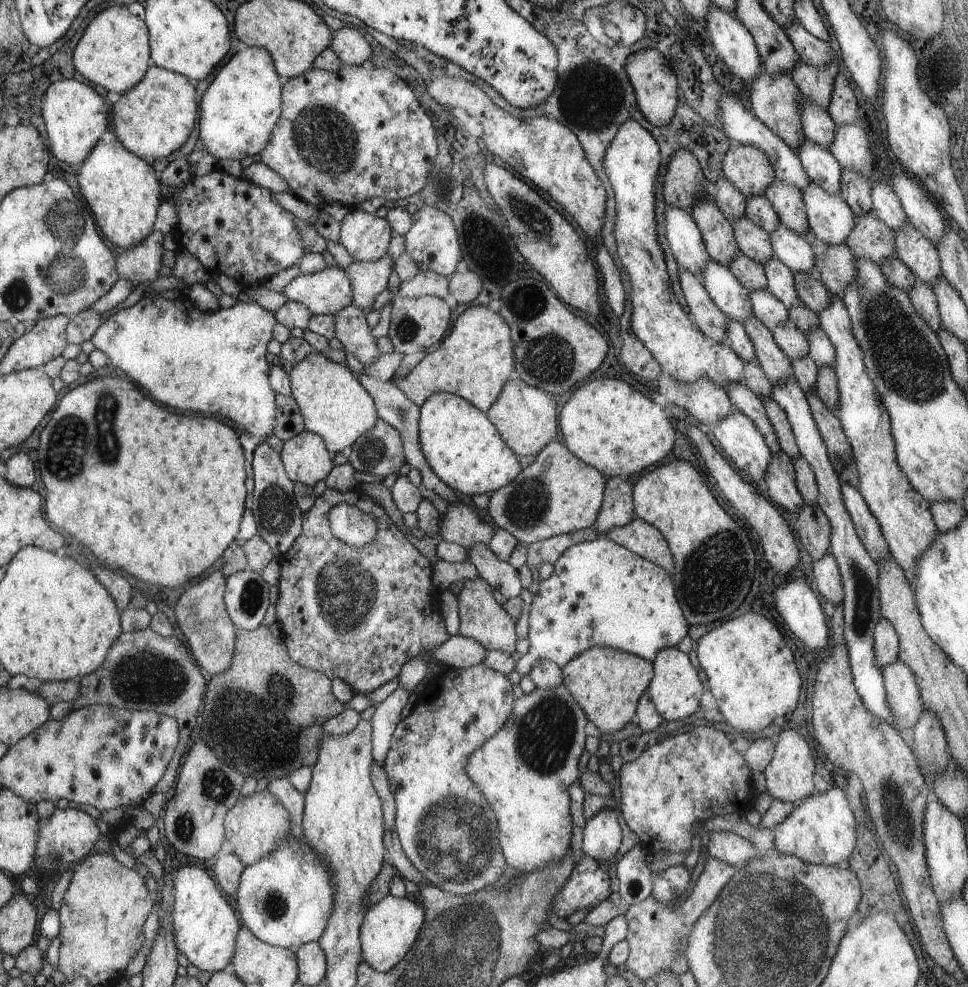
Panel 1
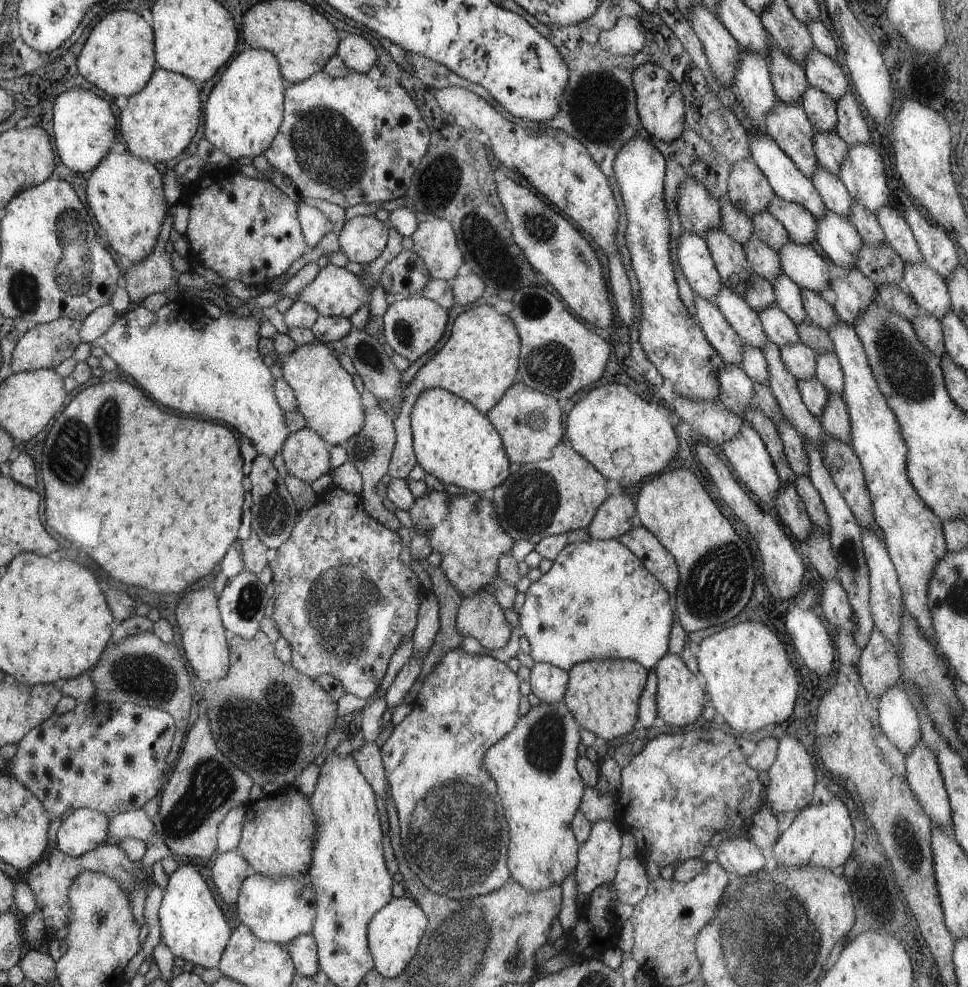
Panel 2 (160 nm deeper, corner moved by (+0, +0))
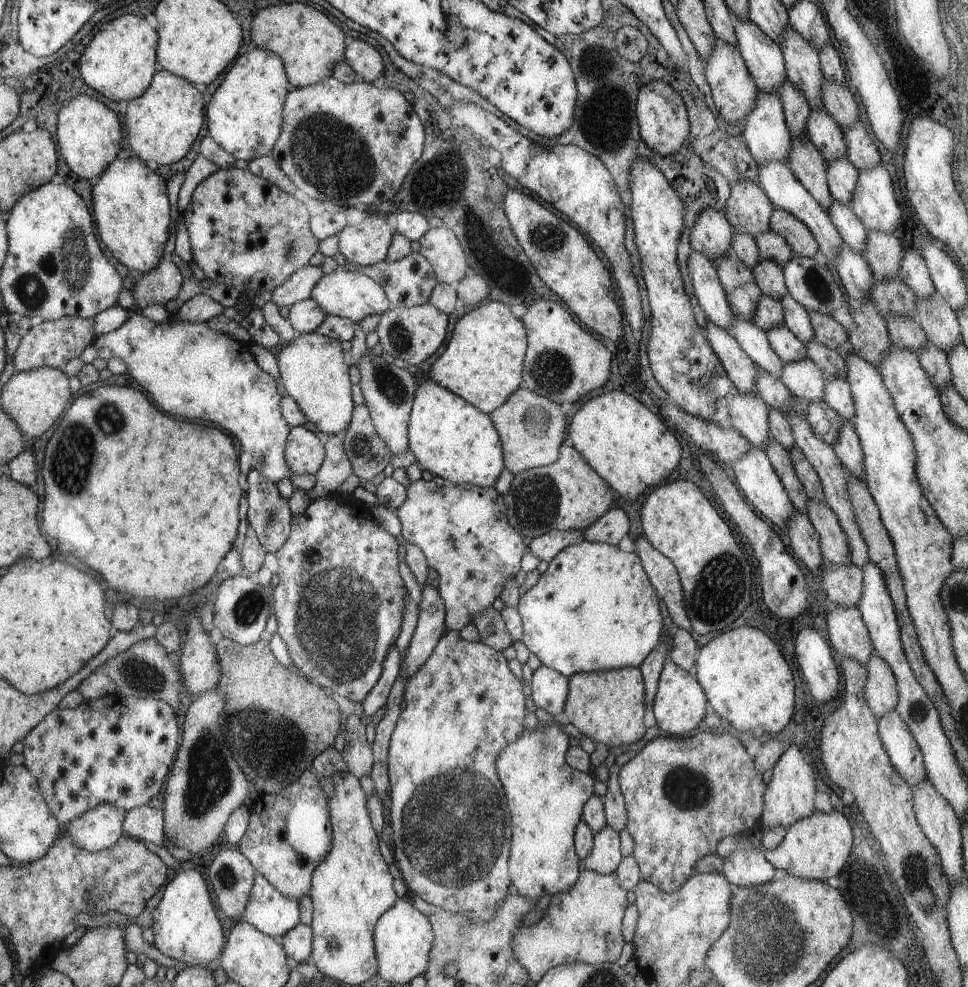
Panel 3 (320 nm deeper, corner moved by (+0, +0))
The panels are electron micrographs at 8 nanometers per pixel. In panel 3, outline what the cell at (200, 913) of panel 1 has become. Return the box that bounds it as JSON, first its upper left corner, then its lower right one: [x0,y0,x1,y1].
[153,869,225,967]

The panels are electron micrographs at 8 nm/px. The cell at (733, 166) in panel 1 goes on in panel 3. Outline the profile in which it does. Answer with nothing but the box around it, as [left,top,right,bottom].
[722,179,775,238]

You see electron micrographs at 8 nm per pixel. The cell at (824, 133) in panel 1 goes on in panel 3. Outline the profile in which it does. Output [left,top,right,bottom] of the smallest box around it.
[827,158,859,206]

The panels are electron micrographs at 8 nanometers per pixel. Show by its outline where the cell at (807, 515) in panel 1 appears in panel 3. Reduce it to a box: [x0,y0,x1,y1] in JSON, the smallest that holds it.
[820,560,863,608]

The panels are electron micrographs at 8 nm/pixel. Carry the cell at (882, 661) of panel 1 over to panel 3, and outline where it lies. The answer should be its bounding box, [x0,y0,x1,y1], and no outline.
[864,652,899,719]

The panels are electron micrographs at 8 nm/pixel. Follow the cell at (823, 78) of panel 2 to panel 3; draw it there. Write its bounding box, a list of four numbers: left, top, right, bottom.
[823,81,858,129]

